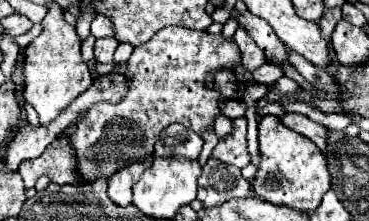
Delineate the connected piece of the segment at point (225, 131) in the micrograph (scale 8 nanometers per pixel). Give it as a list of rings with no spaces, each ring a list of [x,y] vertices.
[[[224,115],[216,117],[214,130],[218,139],[222,139],[232,131],[232,120]]]

